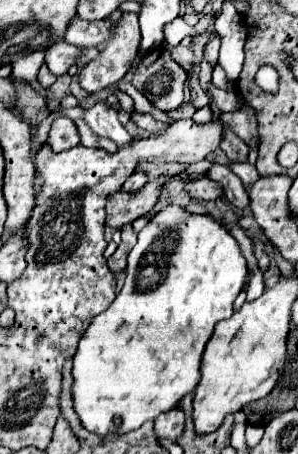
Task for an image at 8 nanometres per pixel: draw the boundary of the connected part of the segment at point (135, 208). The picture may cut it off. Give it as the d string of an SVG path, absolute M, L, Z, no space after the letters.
M155 178L147 182L141 190L133 194L109 194L107 196L107 218L105 224L109 228L121 228L153 210L153 206L159 202L163 186L169 182L169 178Z

